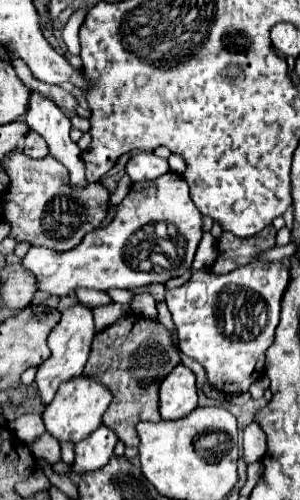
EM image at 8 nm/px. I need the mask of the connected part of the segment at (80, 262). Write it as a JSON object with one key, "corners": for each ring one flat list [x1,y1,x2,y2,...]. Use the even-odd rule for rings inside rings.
{"corners":[[165,173,149,183,133,183,127,197,117,207,113,221,107,227,101,227,101,229,87,233,85,239,75,249,53,251,53,249,45,249,45,247,31,247,29,253,23,257,23,265,25,265,25,269,29,269,37,277,37,285,41,291,51,293,51,295,59,295,59,297,67,295,71,291,77,291,81,287,101,289,101,291,111,289,111,287,139,289,139,287,151,285,151,283,167,283,175,275,173,269,179,275,189,271,197,243,201,241,201,235,203,235,201,213,189,197,187,181,181,175,177,177,175,173],[161,223,165,225,165,231,161,233,163,237,157,233,157,225,161,225],[175,249,177,249,179,257,175,255,175,259,173,259,169,253]]}

